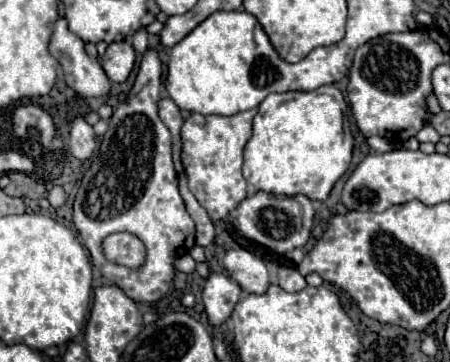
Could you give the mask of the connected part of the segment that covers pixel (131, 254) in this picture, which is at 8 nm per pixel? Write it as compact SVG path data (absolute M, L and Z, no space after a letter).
M115 233L103 241L103 251L109 261L119 261L131 269L145 261L145 245L131 233Z

